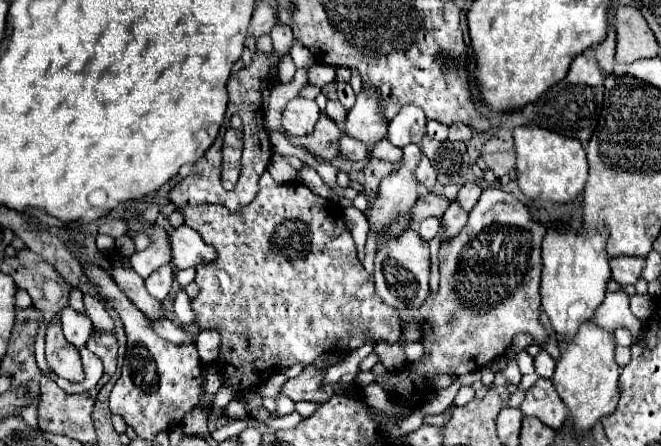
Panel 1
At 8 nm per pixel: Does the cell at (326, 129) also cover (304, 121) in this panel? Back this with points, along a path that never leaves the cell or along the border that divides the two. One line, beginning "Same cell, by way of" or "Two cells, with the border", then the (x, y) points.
Two cells, with the border (283, 128), (294, 137), (311, 135), (314, 132), (315, 124), (319, 121), (323, 112)

